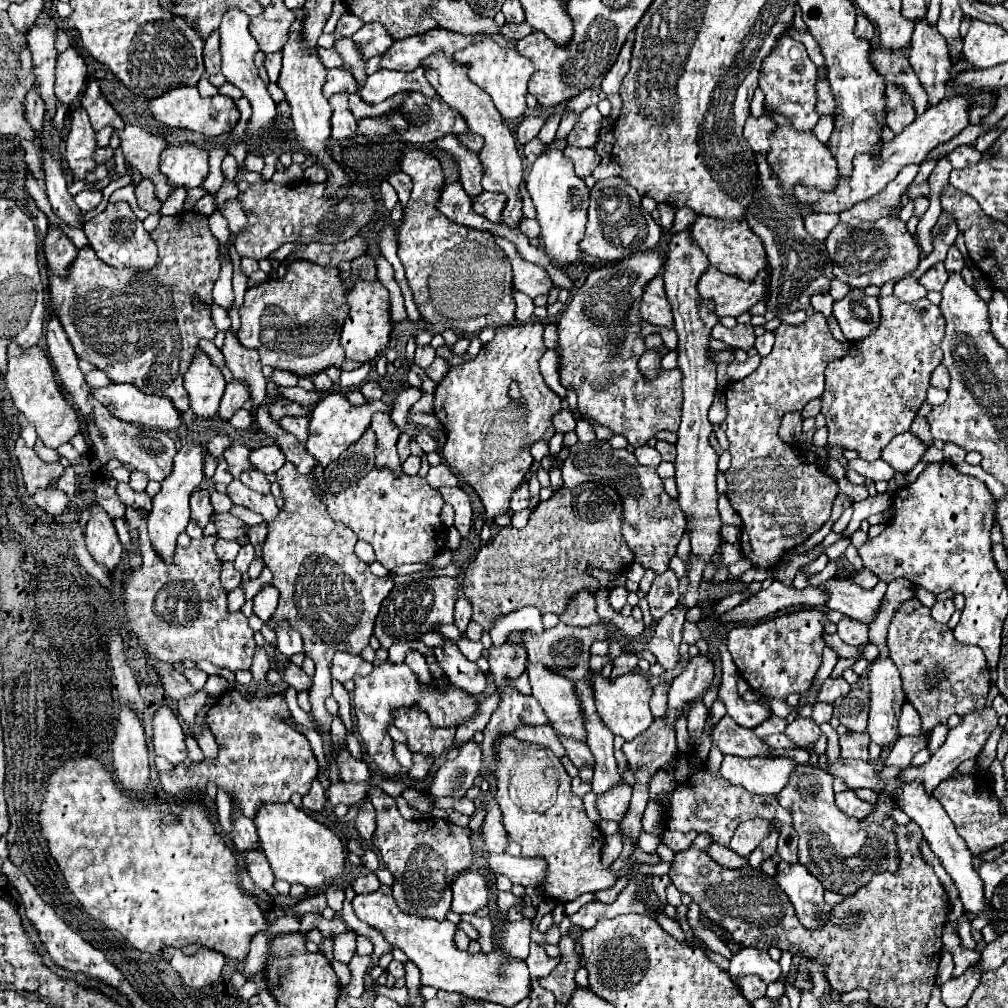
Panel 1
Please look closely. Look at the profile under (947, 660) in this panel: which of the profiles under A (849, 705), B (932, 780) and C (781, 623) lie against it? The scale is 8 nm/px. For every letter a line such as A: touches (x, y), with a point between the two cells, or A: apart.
A: apart
B: touches (974, 711)
C: apart

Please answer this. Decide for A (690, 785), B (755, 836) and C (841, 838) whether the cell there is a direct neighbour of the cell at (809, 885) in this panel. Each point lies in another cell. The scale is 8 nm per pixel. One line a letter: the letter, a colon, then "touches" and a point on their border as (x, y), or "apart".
A: touches (789, 861)
B: apart
C: touches (812, 873)

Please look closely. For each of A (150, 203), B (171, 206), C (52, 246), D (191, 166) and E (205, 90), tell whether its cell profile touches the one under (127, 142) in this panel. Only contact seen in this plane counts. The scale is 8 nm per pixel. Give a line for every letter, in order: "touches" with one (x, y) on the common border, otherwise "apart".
A: touches (154, 188)
B: touches (169, 195)
C: apart
D: touches (161, 171)
E: apart

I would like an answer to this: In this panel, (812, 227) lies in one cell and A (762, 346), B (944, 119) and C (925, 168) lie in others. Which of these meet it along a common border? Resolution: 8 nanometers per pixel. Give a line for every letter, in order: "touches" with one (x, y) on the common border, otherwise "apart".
A: apart
B: touches (826, 212)
C: apart

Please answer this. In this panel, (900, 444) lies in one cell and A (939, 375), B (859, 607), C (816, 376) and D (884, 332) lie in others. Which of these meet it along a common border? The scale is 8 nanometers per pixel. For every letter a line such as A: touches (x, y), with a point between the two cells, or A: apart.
A: apart
B: apart
C: apart
D: touches (891, 439)

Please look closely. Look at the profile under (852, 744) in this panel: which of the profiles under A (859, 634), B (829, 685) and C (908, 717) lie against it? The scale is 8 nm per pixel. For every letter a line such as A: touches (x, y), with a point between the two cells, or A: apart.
A: apart
B: apart
C: apart

